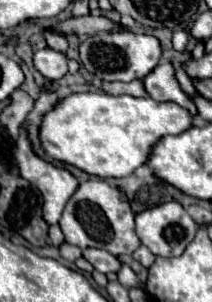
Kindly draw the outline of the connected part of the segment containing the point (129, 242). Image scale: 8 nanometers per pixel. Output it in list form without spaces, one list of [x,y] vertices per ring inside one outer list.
[[[90,178],[78,186],[60,218],[60,228],[68,244],[78,248],[102,248],[114,256],[132,254],[140,246],[140,238],[134,232],[134,214],[128,202],[122,198],[120,190],[110,186],[102,178]]]

